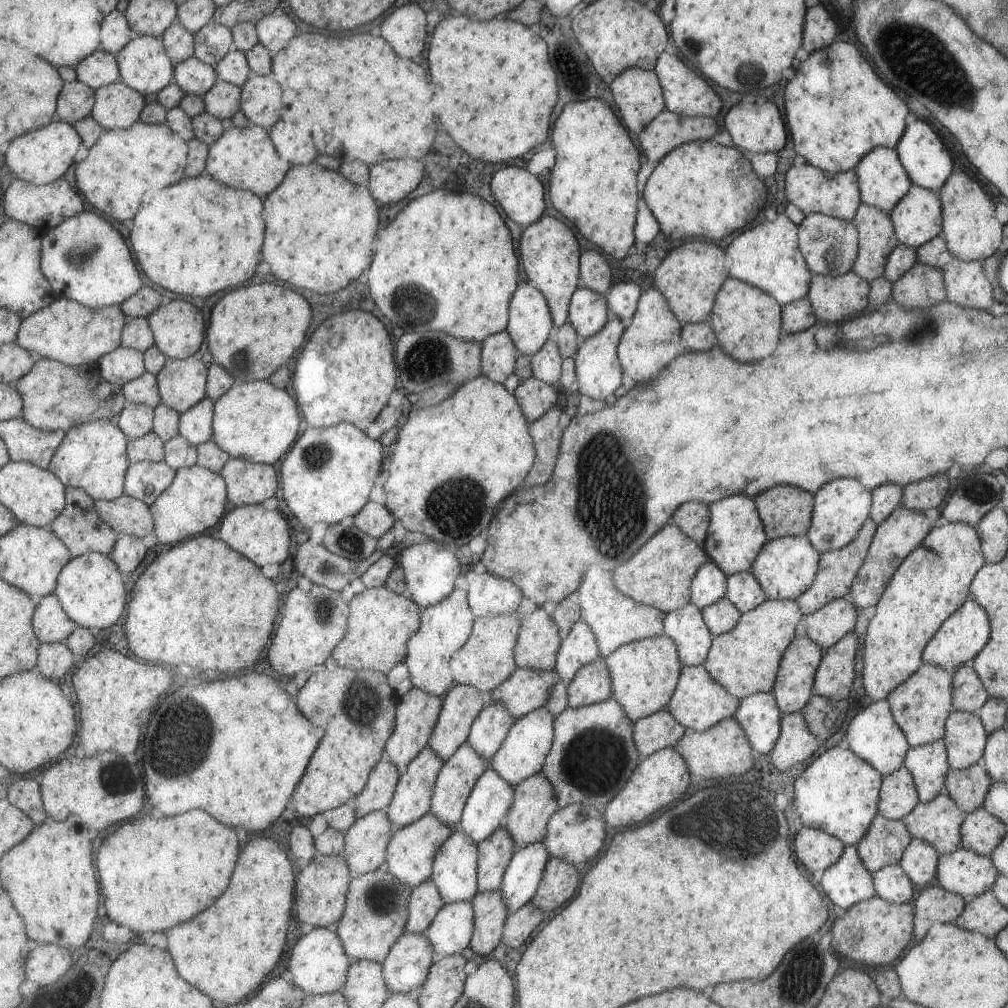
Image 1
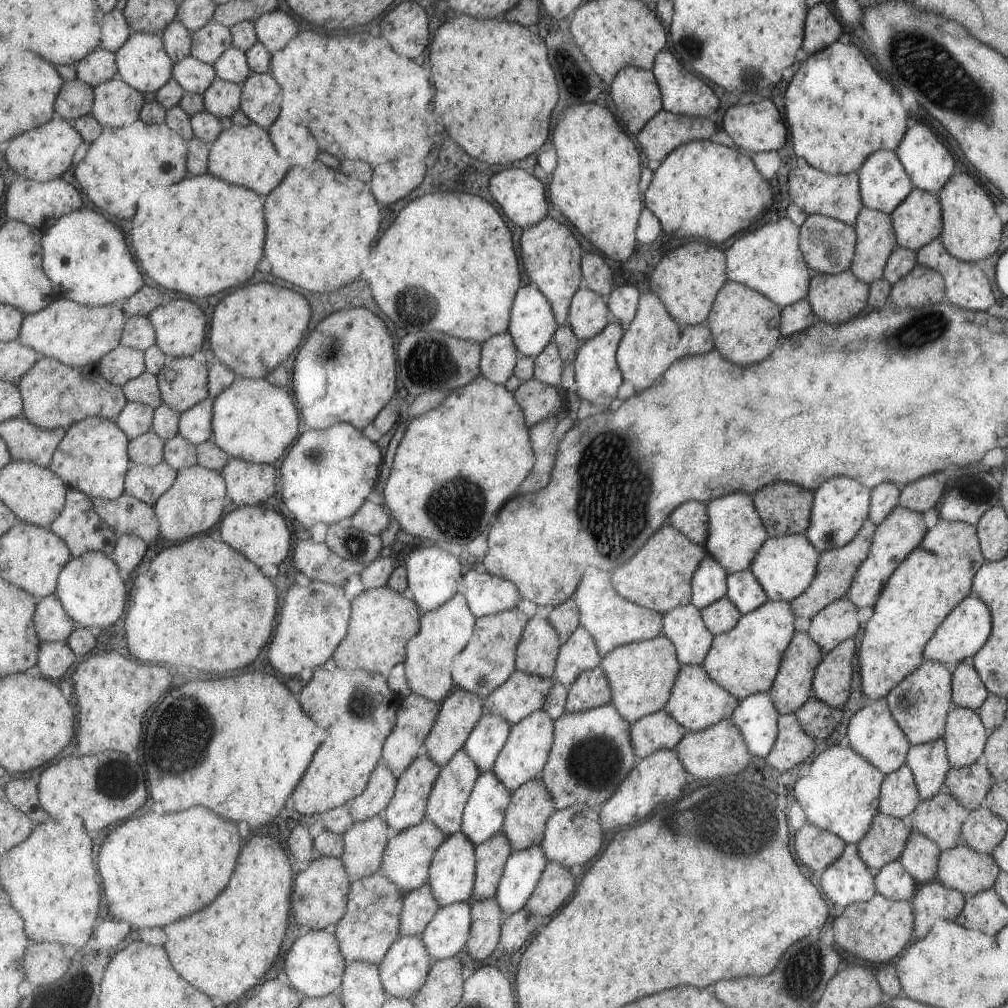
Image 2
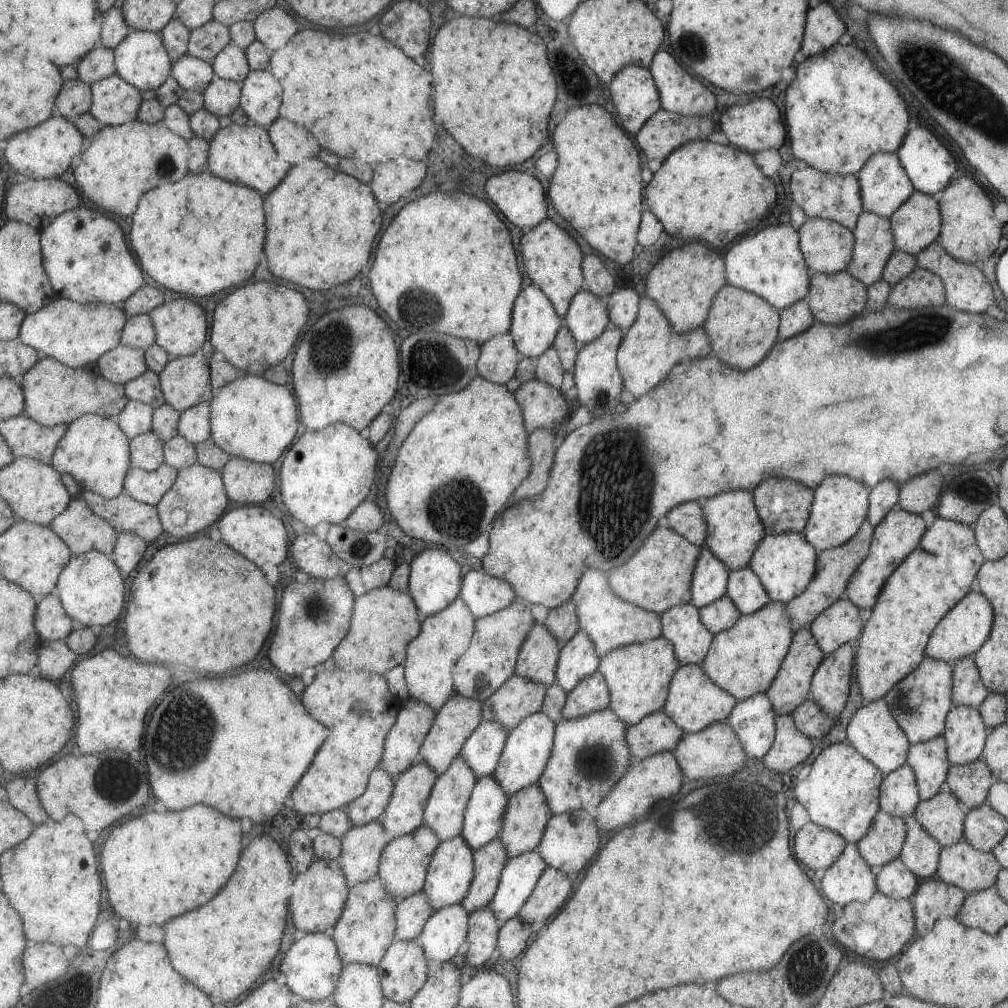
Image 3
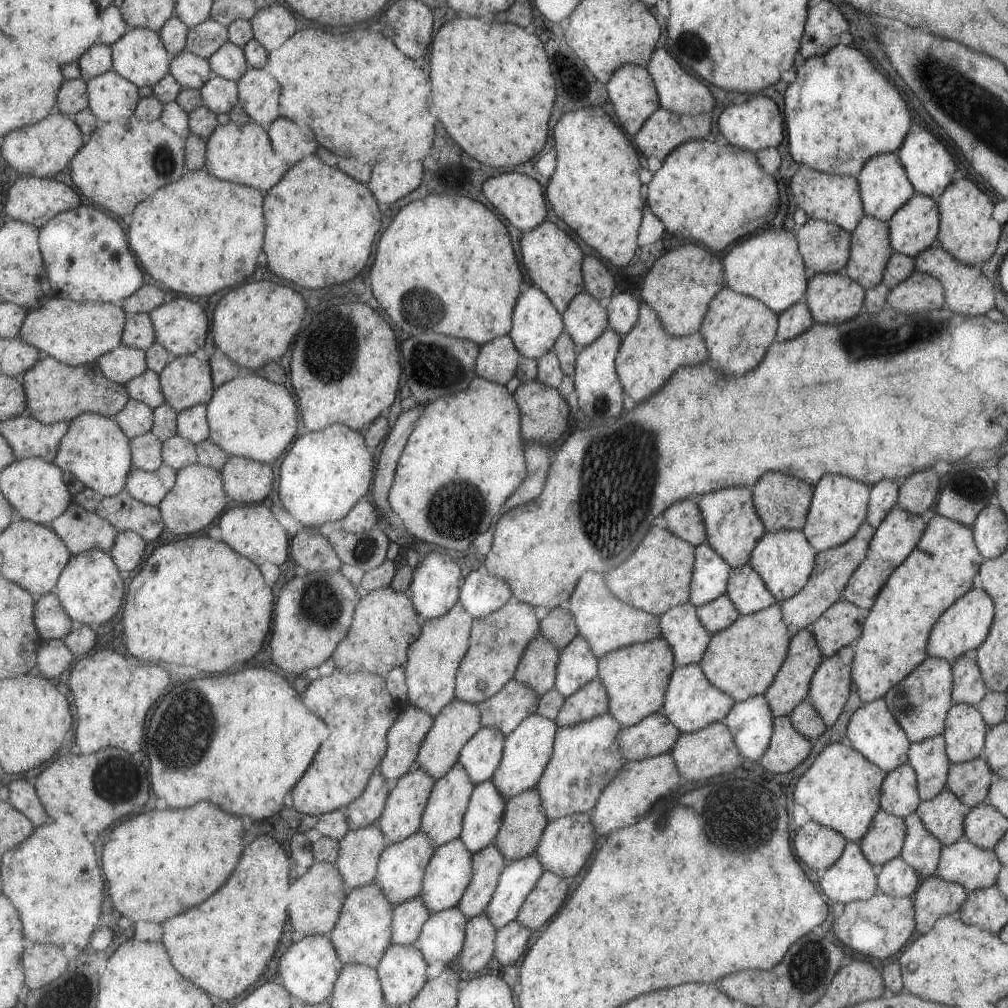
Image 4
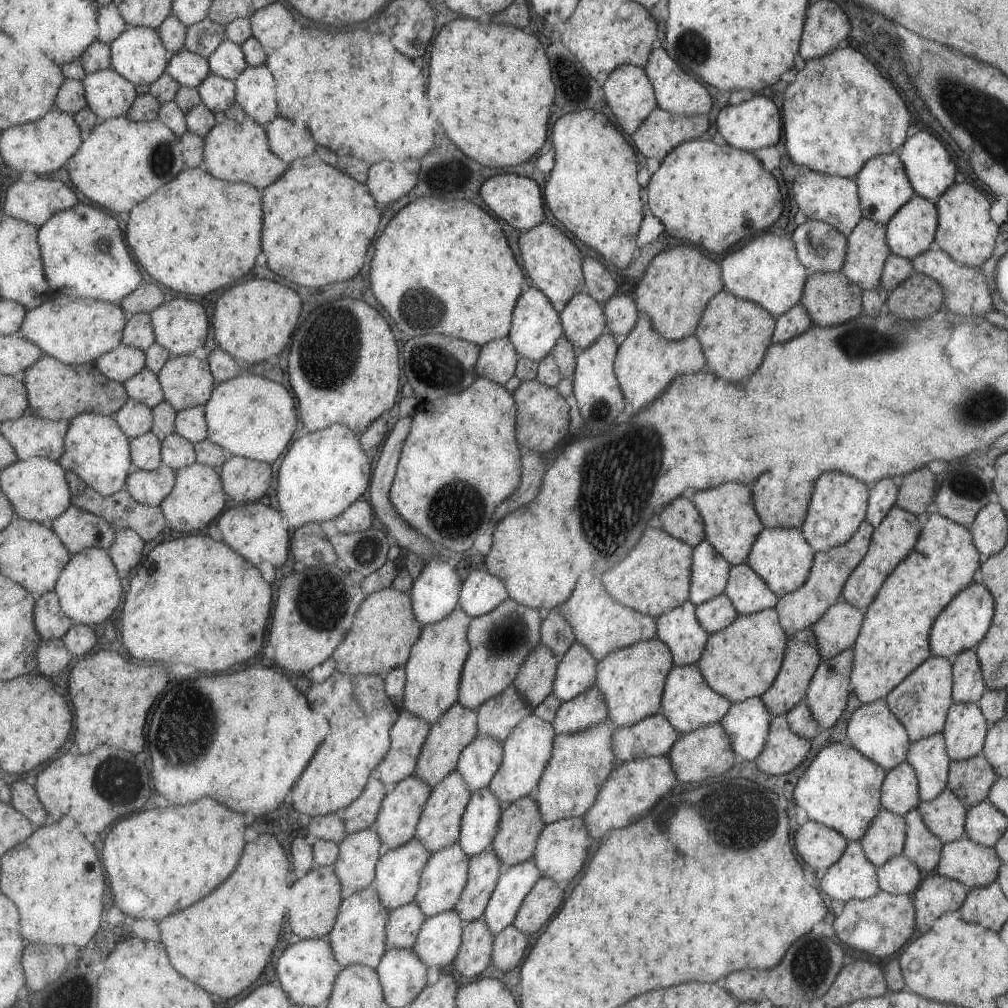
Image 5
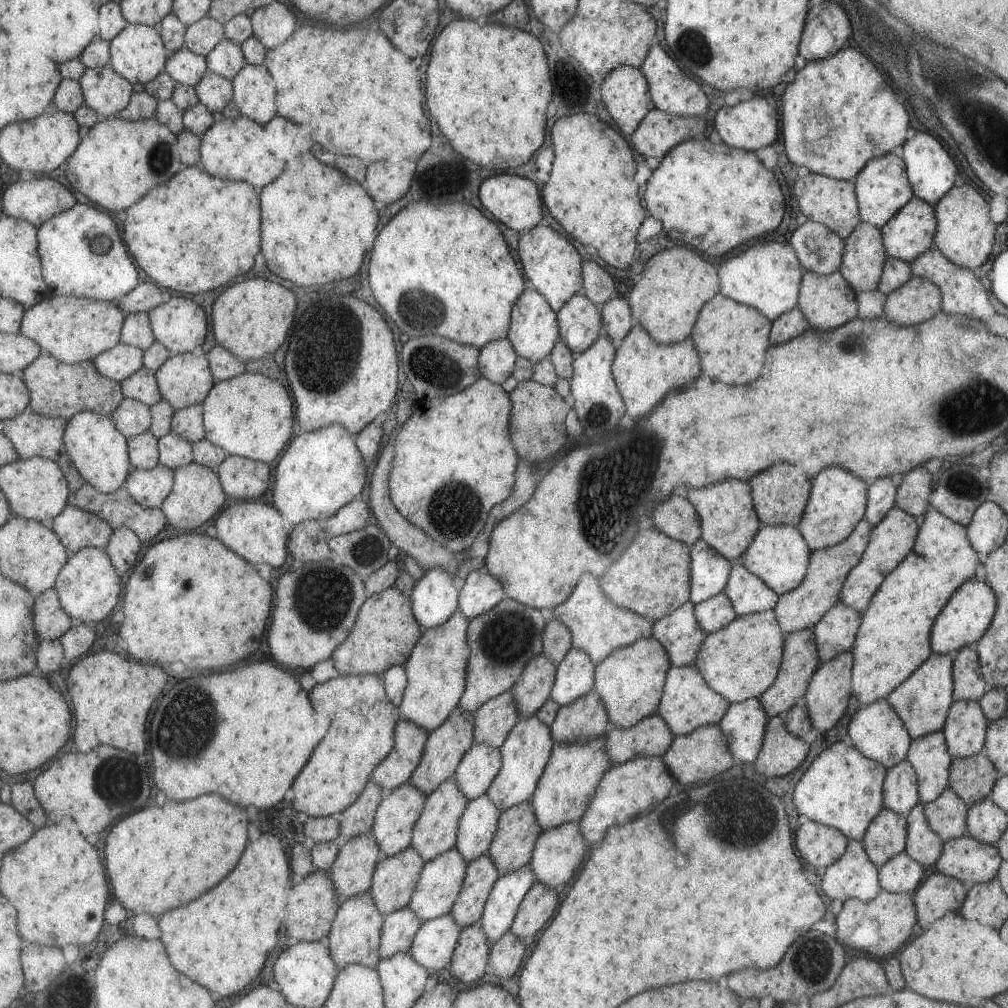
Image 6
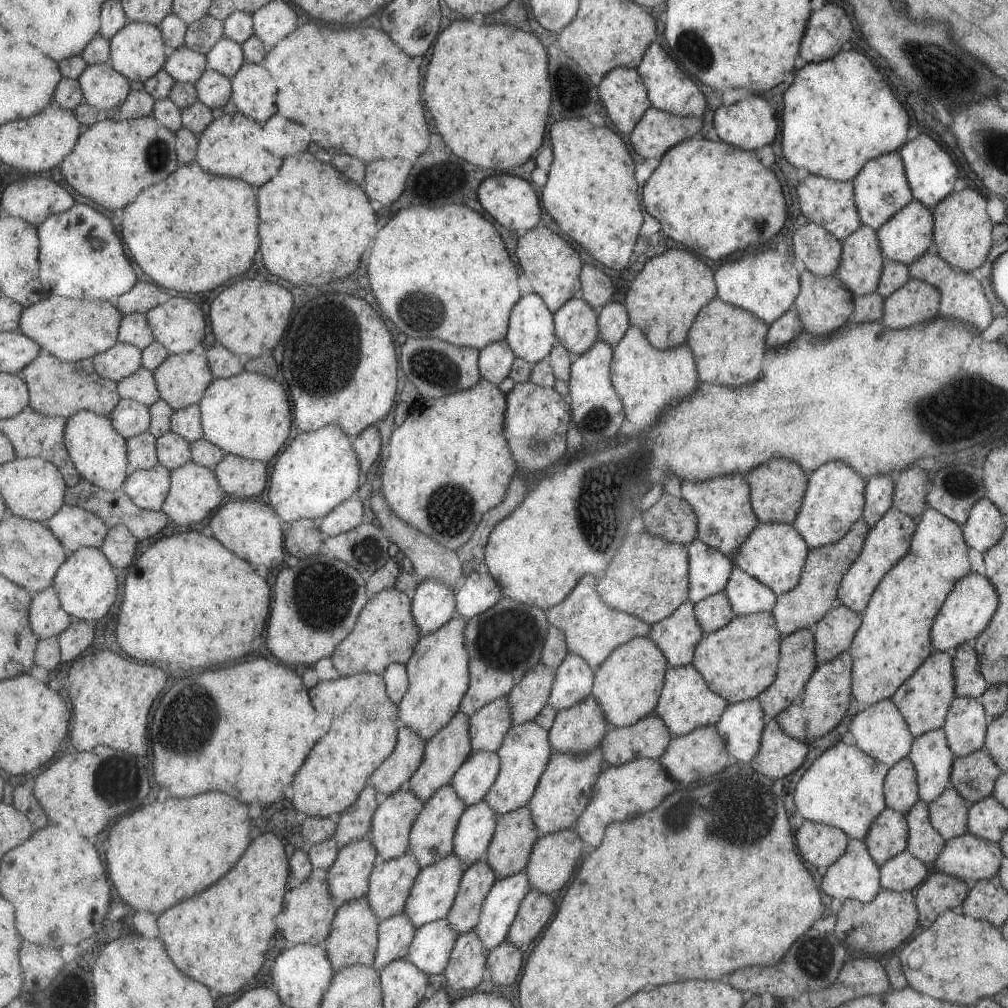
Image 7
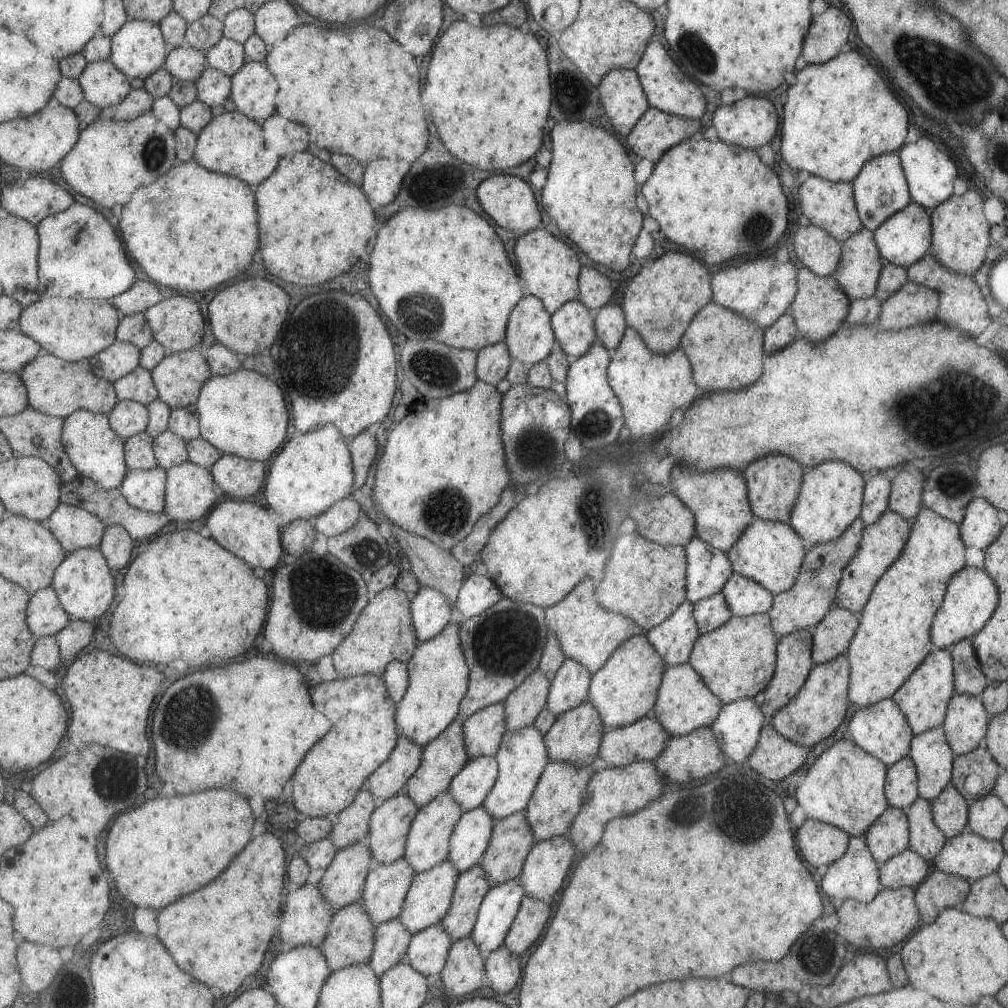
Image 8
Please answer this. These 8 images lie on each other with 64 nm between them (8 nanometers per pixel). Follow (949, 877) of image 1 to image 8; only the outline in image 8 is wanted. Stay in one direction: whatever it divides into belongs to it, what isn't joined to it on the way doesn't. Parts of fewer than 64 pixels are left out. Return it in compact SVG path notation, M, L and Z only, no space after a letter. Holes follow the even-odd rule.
M967 830L946 839L943 848L939 850L932 861L937 870L972 882L995 873L1004 854L1000 841L990 841Z

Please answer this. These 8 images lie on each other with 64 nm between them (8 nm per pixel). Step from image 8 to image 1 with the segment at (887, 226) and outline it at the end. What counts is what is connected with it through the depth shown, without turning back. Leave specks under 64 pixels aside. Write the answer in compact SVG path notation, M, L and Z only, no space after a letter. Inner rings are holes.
M913 185L894 204L889 216L899 243L916 249L940 234L942 208L938 196L928 188Z

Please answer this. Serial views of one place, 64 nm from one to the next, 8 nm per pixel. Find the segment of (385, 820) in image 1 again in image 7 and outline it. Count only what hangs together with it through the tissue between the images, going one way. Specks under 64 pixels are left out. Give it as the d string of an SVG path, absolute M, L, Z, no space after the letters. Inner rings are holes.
M370 837L351 841L340 849L335 864L327 872L337 907L369 894L370 878L379 859Z

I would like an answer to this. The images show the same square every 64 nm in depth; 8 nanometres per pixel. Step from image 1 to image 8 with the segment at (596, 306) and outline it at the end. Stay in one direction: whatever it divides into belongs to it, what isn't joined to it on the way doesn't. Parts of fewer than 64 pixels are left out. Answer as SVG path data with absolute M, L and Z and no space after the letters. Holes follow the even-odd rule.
M580 300L567 302L552 316L559 345L572 359L583 356L595 340L593 318Z

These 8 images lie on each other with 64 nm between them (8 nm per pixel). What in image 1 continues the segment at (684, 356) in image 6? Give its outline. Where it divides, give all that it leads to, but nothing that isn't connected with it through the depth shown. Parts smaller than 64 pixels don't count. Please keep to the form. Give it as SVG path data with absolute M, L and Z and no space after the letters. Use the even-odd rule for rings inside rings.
M655 287L640 292L635 312L622 337L618 340L617 355L622 369L634 384L645 382L673 356L681 352L709 350L715 344L715 334L707 322L703 324L679 321L668 307L666 298Z

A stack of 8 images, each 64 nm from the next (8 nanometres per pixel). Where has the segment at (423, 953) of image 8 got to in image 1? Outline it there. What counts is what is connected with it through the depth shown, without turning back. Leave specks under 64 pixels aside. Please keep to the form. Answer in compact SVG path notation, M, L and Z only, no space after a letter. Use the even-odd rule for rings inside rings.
M472 901L447 903L425 932L434 944L438 958L460 953L469 947L475 932L475 909Z

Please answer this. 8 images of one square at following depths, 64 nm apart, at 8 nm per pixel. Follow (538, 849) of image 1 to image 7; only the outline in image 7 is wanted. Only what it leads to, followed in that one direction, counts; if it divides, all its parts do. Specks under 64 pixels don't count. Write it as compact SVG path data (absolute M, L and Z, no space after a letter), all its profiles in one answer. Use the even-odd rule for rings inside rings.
M527 869L500 878L491 889L483 905L481 922L476 926L488 954L508 939L521 903L531 889L532 882Z

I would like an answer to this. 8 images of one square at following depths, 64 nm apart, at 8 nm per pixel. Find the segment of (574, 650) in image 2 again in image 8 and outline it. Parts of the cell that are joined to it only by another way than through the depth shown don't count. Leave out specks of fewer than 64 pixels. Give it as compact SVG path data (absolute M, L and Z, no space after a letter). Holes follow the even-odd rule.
M567 658L553 679L547 709L557 717L587 701L591 676L577 659Z

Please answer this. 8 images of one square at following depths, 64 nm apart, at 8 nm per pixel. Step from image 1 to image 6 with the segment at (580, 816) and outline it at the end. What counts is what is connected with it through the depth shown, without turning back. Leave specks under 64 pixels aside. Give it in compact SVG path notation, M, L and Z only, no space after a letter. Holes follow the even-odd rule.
M569 822L569 824L563 824L559 828L544 830L536 842L533 861L530 865L537 882L543 882L555 890L562 888L567 882L571 882L573 876L579 872L585 850L587 850L587 842L583 840L583 836L579 832L577 822Z

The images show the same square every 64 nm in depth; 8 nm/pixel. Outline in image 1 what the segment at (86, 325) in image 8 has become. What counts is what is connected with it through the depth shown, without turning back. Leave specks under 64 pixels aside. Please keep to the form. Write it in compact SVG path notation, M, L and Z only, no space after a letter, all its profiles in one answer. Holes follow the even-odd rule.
M63 299L28 316L21 325L17 343L37 357L83 366L97 361L122 345L128 316L120 305L92 309L80 302Z

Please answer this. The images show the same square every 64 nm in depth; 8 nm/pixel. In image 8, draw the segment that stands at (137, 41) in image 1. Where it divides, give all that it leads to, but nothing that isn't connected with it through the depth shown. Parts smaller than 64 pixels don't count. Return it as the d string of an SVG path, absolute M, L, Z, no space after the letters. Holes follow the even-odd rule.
M130 19L130 21L112 38L112 55L110 60L113 61L115 66L118 66L118 69L122 70L131 80L133 78L139 78L145 81L146 78L157 73L159 69L165 68L169 51L170 47L164 37L160 23Z

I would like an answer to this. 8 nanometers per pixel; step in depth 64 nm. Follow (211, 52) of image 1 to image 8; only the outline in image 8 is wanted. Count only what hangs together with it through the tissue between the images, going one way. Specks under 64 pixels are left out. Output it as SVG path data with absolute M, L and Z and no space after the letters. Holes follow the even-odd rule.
M207 13L190 23L186 37L191 47L206 53L224 37L224 21Z

